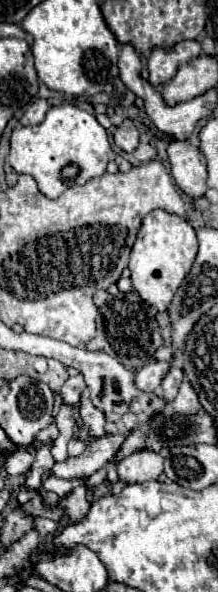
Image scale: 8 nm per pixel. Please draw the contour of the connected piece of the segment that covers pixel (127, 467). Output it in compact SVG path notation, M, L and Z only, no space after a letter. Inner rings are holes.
M143 448L141 452L133 452L133 456L127 456L119 462L119 478L127 484L157 480L161 472L163 458L157 452L149 452L147 448Z

